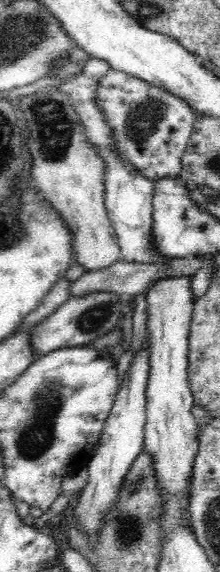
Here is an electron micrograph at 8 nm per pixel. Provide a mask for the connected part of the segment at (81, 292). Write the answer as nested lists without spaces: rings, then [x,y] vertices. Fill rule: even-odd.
[[[200,256],[174,258],[171,265],[139,265],[137,263],[127,263],[121,259],[113,267],[105,267],[103,271],[93,271],[93,273],[85,272],[79,279],[69,283],[68,299],[70,297],[81,297],[97,292],[123,294],[132,297],[143,293],[149,283],[153,283],[153,281],[161,279],[164,276],[193,276],[198,266],[202,265],[202,259],[203,257]]]

